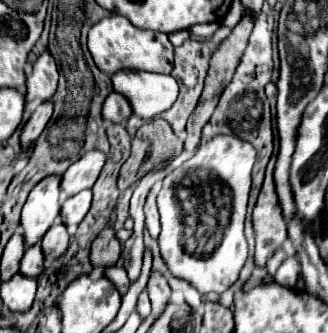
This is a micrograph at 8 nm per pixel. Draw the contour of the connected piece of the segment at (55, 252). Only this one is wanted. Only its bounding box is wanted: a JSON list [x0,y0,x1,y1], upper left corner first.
[43,221,69,263]

